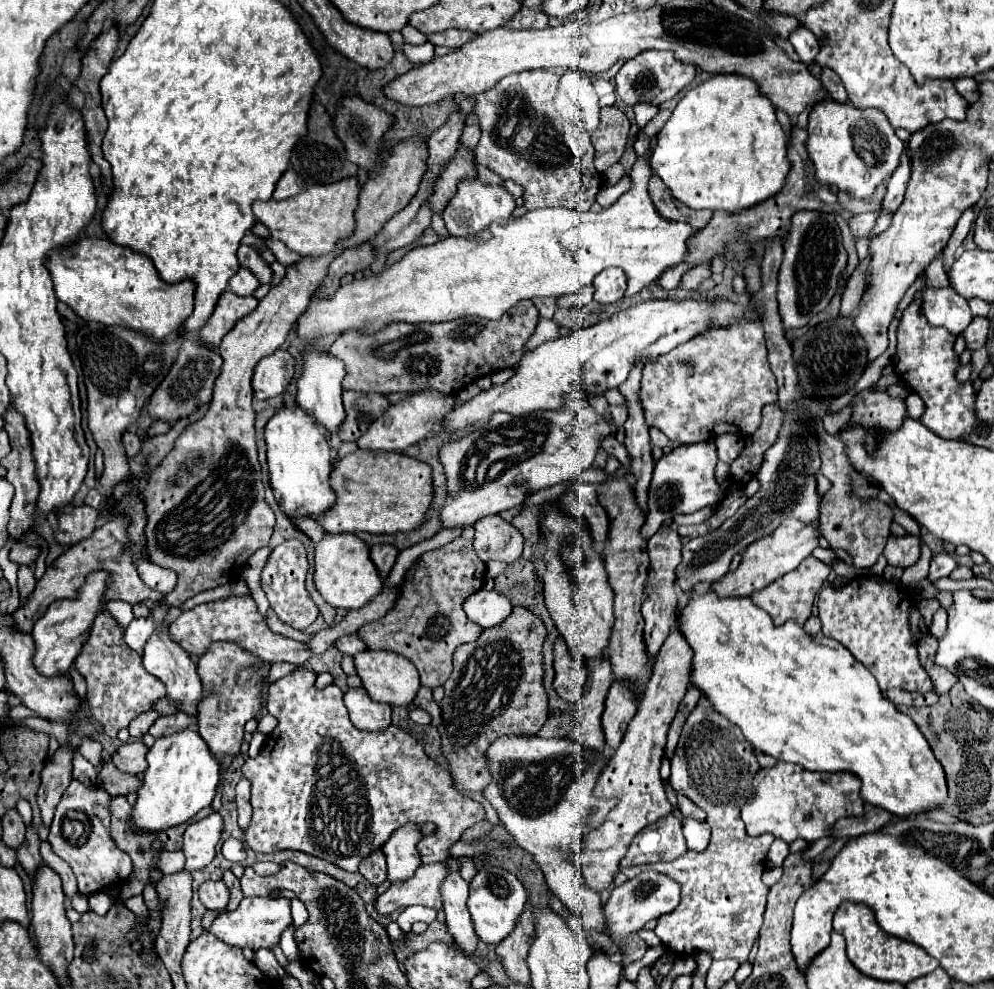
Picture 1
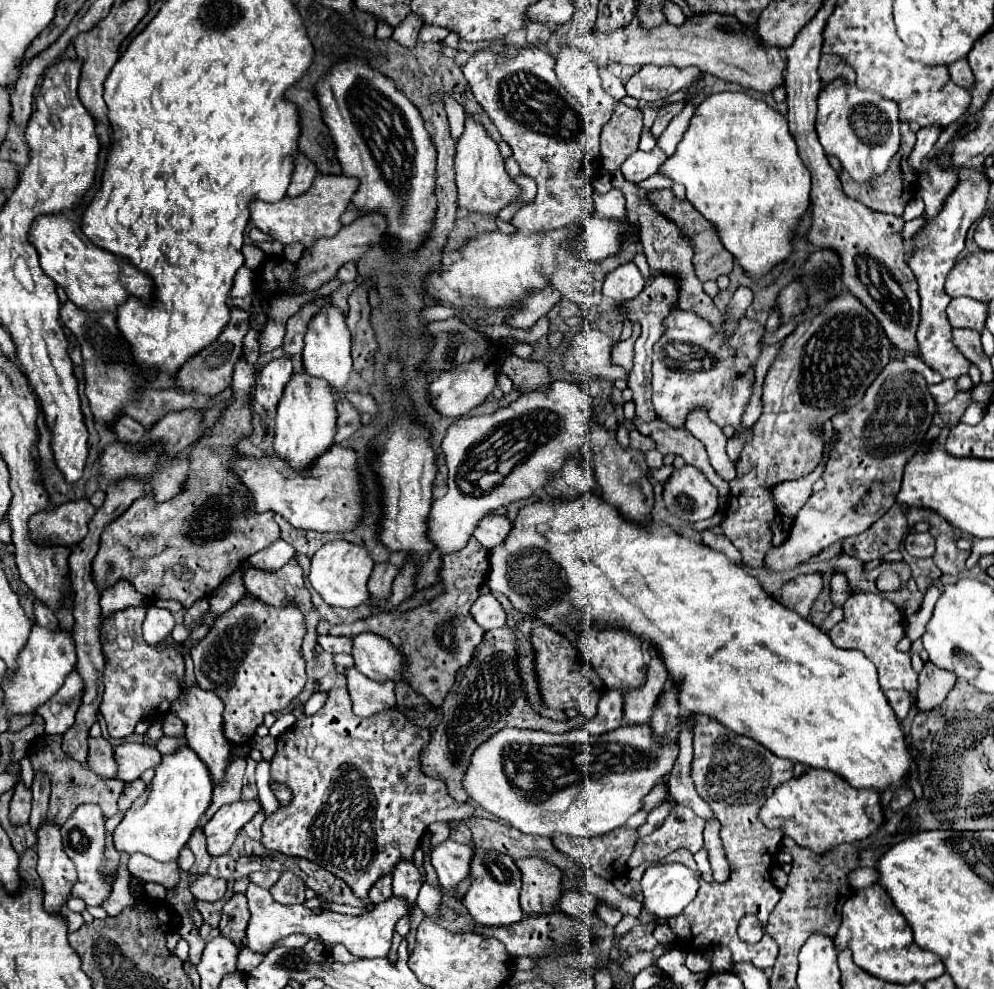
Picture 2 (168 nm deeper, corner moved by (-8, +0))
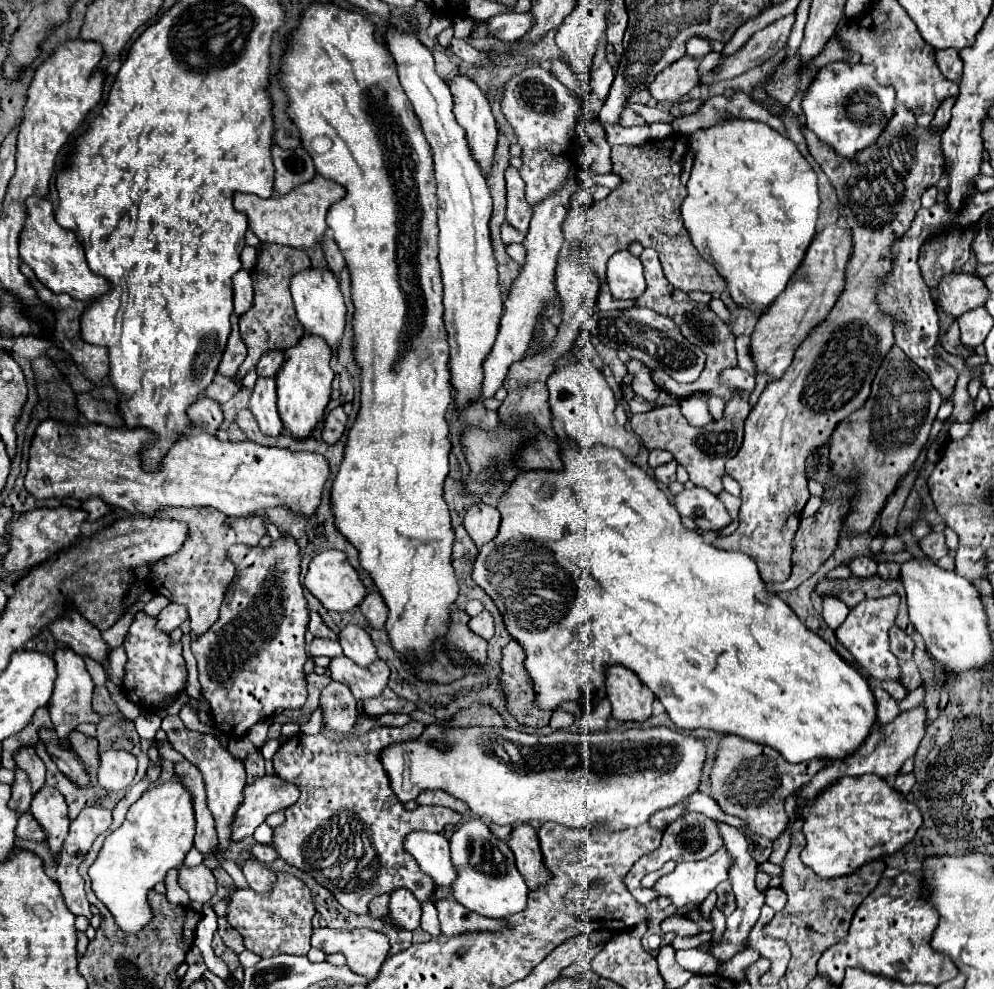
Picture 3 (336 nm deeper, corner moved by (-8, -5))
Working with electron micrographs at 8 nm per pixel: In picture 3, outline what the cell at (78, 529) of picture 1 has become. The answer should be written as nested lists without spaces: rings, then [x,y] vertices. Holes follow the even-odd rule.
[[[68,506],[36,508],[30,512],[12,516],[12,520],[6,524],[6,532],[10,536],[10,540],[8,540],[10,550],[2,558],[4,570],[8,570],[10,574],[26,572],[26,570],[34,568],[36,564],[44,562],[54,552],[70,546],[70,542],[74,542],[80,536],[80,526],[86,520],[86,516],[88,514],[84,510],[76,510],[76,508],[68,508]]]

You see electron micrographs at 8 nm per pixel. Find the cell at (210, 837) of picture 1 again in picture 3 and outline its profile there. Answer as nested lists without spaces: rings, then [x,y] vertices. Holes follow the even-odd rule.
[[[266,774],[254,784],[244,788],[244,804],[238,808],[238,814],[232,824],[232,840],[240,842],[250,838],[254,830],[270,816],[272,812],[286,810],[300,798],[298,786],[282,780],[278,774]]]

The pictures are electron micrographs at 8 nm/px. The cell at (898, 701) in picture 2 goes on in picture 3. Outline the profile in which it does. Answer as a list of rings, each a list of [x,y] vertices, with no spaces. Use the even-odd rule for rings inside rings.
[[[874,690],[872,694],[876,698],[876,722],[878,722],[878,726],[892,722],[900,712],[896,700],[884,690]]]

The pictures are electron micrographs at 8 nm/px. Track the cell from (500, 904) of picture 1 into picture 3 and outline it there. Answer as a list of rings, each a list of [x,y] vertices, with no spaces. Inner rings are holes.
[[[480,818],[464,822],[450,838],[452,862],[458,872],[456,880],[452,882],[452,896],[470,908],[488,918],[506,918],[526,908],[528,886],[514,864],[514,854],[508,844],[492,834],[488,824]],[[464,840],[478,840],[478,842],[464,842]]]

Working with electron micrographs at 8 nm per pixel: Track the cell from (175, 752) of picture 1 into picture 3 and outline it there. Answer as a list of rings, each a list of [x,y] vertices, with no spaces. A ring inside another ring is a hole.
[[[174,776],[170,782],[158,784],[158,786],[150,788],[148,792],[144,792],[140,796],[140,800],[136,800],[130,806],[122,826],[118,826],[114,832],[110,832],[106,836],[106,840],[98,852],[98,858],[88,868],[88,876],[90,876],[96,898],[110,910],[110,914],[120,930],[134,934],[134,932],[146,928],[148,922],[154,918],[150,902],[148,902],[148,892],[158,882],[164,882],[168,870],[182,866],[188,850],[194,844],[194,826],[196,826],[196,820],[194,820],[194,810],[192,810],[192,798],[190,798],[186,786],[180,782],[180,778]]]

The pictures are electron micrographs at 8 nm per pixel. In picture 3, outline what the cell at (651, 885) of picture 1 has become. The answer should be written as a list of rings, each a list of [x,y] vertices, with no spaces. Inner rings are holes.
[[[720,848],[706,860],[676,864],[674,872],[662,876],[654,890],[662,896],[670,896],[676,908],[688,902],[702,902],[720,882],[728,880],[732,864],[734,860],[726,848]]]

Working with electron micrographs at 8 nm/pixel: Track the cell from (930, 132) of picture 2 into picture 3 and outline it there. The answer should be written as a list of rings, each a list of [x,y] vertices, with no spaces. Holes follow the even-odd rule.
[[[946,98],[946,102],[942,102],[942,106],[936,110],[934,120],[932,120],[934,128],[938,128],[938,126],[942,126],[942,124],[946,124],[950,120],[950,110],[952,110],[954,102],[956,102],[956,98]]]

